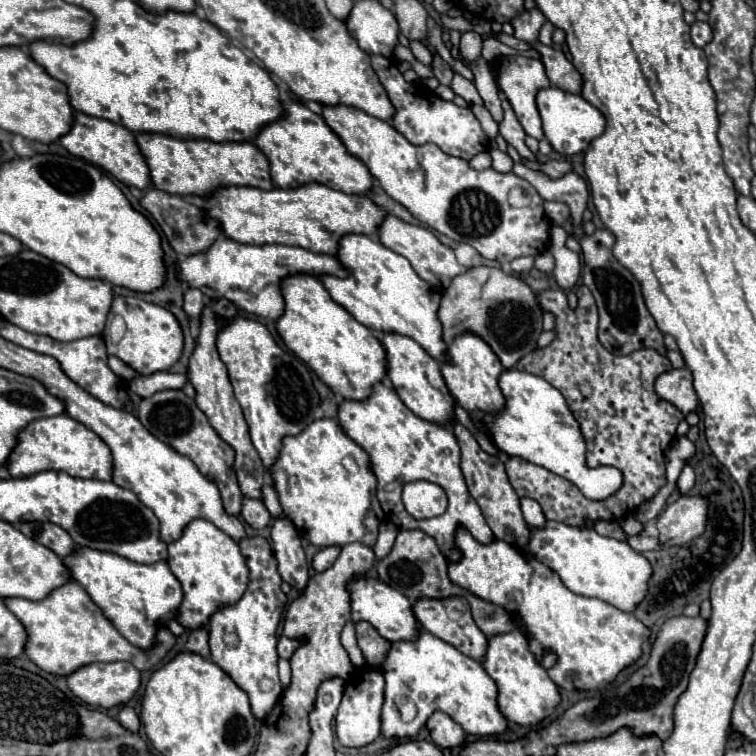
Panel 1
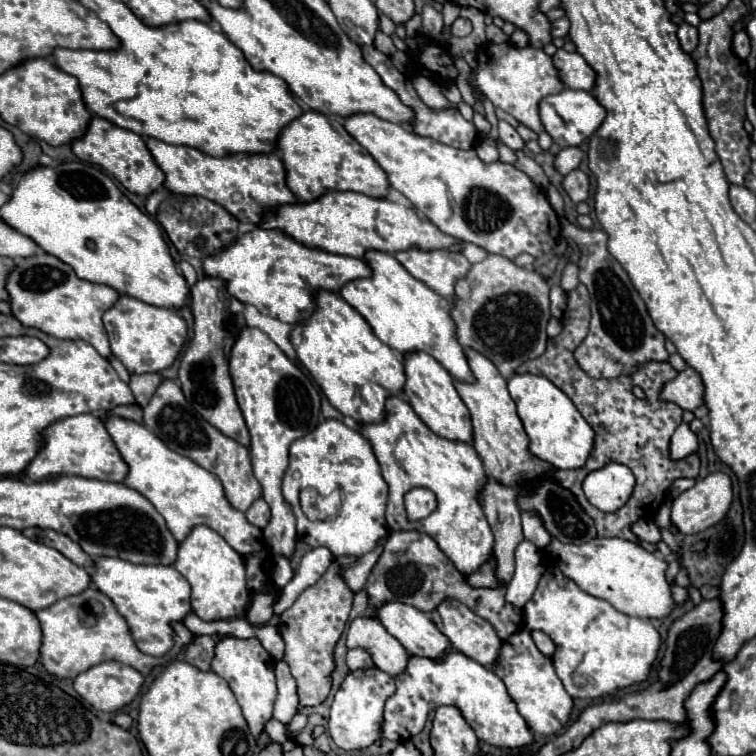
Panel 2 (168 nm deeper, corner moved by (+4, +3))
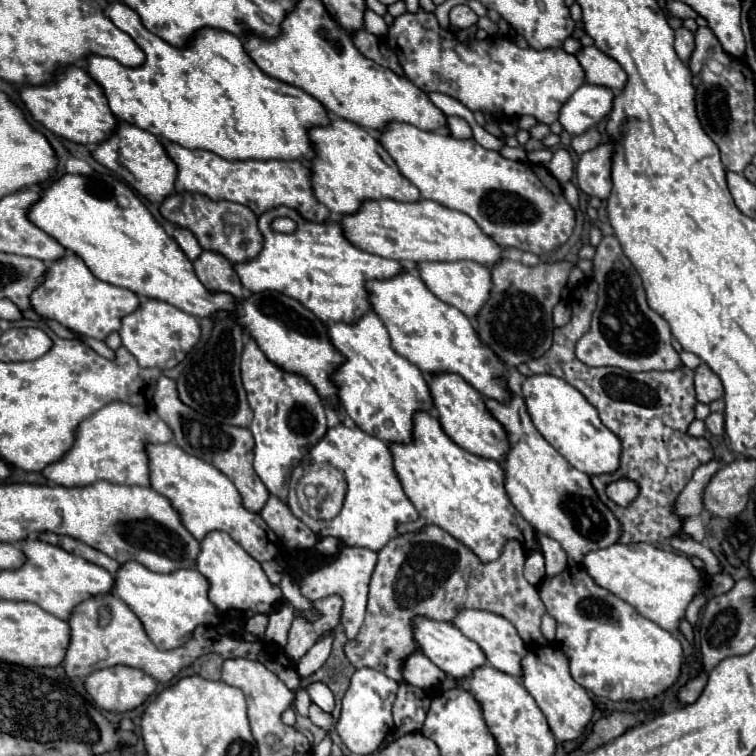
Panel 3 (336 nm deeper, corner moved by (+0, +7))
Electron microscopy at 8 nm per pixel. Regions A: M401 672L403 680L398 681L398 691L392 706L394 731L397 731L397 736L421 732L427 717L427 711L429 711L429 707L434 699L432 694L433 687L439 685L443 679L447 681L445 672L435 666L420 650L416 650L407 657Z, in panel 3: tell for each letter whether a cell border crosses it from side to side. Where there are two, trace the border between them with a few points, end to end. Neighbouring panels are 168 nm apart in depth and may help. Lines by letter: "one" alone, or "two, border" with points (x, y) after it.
A: two, border (403, 680), (414, 686), (427, 688), (431, 691)

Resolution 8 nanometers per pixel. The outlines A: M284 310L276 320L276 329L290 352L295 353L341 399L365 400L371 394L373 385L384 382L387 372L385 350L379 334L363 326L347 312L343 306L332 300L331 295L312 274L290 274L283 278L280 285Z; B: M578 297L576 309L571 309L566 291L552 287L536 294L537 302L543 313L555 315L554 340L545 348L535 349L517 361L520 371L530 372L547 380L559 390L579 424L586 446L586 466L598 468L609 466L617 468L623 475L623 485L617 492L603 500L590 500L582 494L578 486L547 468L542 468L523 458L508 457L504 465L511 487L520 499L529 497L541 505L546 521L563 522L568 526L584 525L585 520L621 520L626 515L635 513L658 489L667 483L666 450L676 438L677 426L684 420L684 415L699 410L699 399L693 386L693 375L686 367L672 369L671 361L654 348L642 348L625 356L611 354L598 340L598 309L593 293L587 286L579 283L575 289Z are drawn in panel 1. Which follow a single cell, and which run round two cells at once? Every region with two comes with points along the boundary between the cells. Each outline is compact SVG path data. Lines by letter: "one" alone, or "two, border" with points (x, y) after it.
A: one
B: two, border (671, 369), (663, 371), (654, 380), (653, 386), (660, 397), (670, 401), (684, 414)

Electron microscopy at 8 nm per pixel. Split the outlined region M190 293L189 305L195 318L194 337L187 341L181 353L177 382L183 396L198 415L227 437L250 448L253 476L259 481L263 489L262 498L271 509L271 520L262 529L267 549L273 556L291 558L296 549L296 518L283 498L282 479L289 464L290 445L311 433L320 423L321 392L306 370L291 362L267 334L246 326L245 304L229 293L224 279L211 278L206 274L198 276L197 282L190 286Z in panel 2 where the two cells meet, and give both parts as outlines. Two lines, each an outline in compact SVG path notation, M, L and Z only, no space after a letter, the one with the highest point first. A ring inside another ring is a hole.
M206 274L198 276L197 282L190 286L190 293L189 305L195 318L194 337L187 341L181 353L177 382L183 396L198 415L227 437L250 448L249 430L237 403L229 371L231 351L240 337L241 330L246 326L245 304L229 293L224 279L211 278Z
M245 326L237 338L230 354L229 371L233 380L237 403L243 412L250 435L250 458L253 476L259 481L263 496L271 509L271 520L263 530L267 549L273 556L284 555L291 558L296 545L296 518L289 503L282 494L282 479L289 464L290 445L304 435L308 435L319 425L321 392L303 367L296 366L285 353L260 329Z

